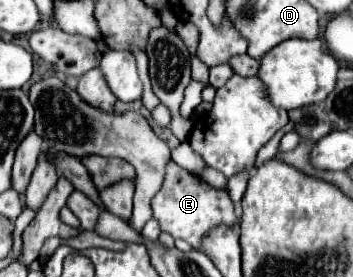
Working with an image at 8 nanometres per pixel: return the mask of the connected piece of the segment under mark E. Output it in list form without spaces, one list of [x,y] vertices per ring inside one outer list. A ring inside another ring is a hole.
[[[167,163],[167,173],[163,181],[163,189],[151,201],[153,217],[159,221],[163,233],[169,233],[173,239],[185,239],[197,251],[203,251],[203,239],[219,225],[235,227],[237,217],[233,211],[233,203],[227,191],[215,189],[201,181],[197,175],[185,171],[177,163]]]

